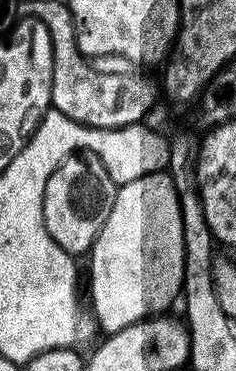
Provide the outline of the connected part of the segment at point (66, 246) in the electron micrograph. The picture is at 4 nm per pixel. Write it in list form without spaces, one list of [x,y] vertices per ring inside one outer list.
[[[93,152],[70,155],[44,186],[43,219],[48,235],[69,254],[86,254],[111,215],[118,186]]]

